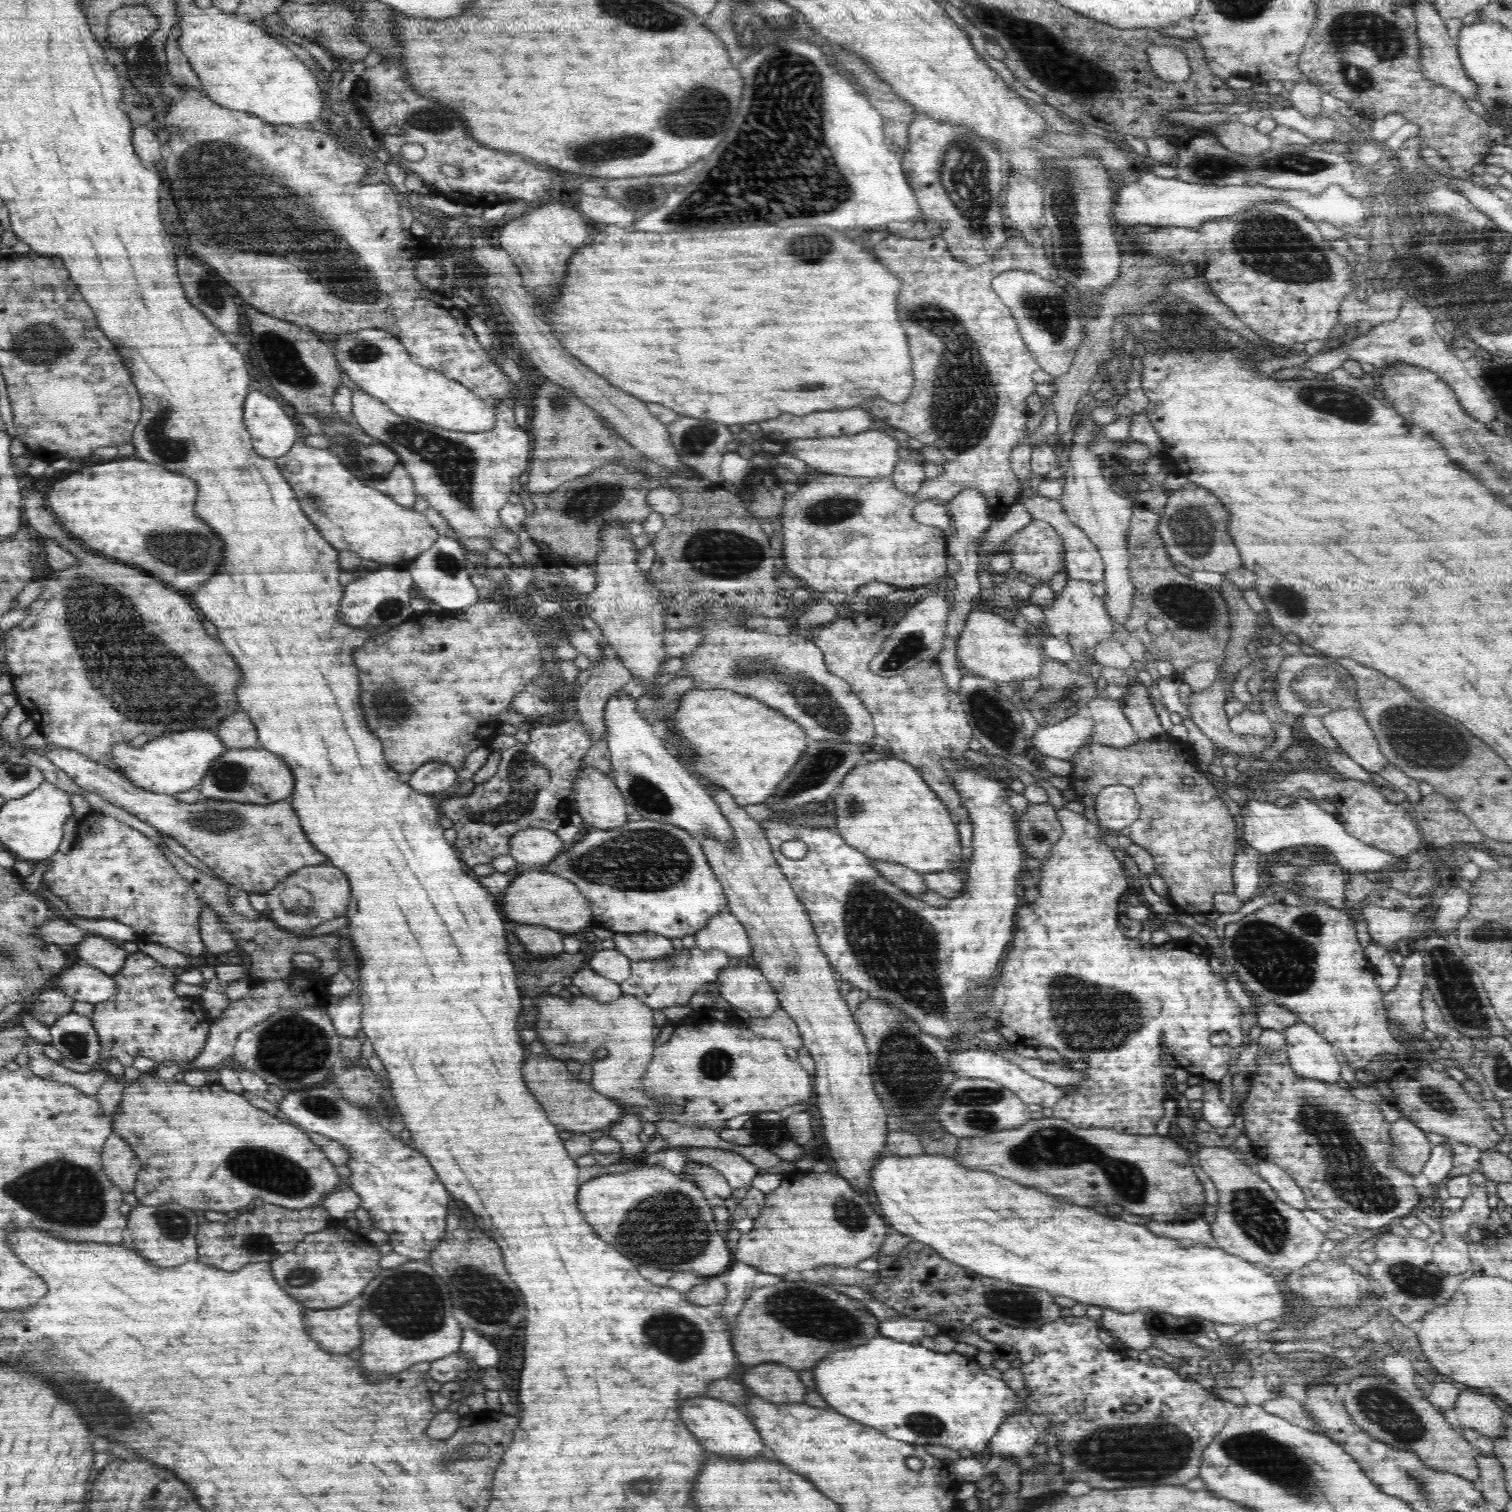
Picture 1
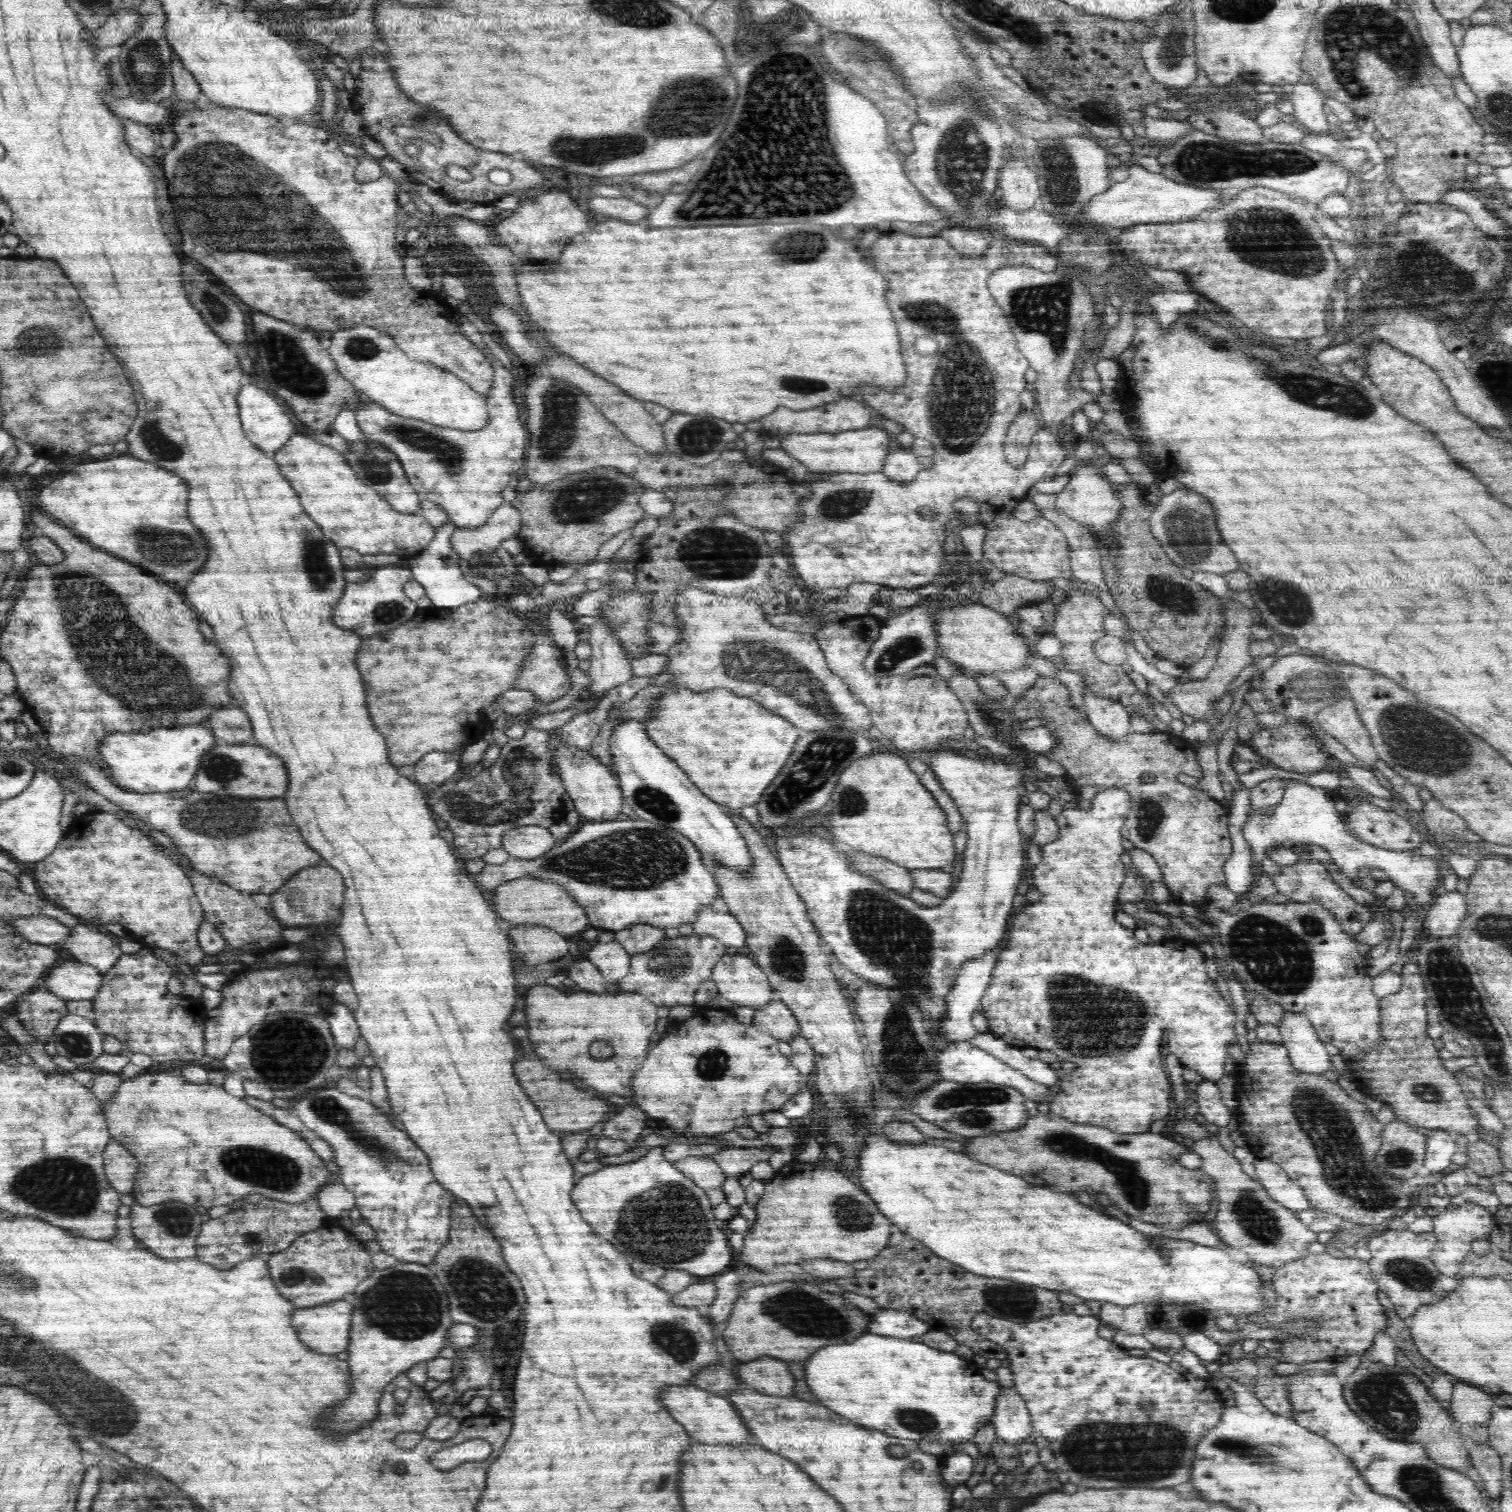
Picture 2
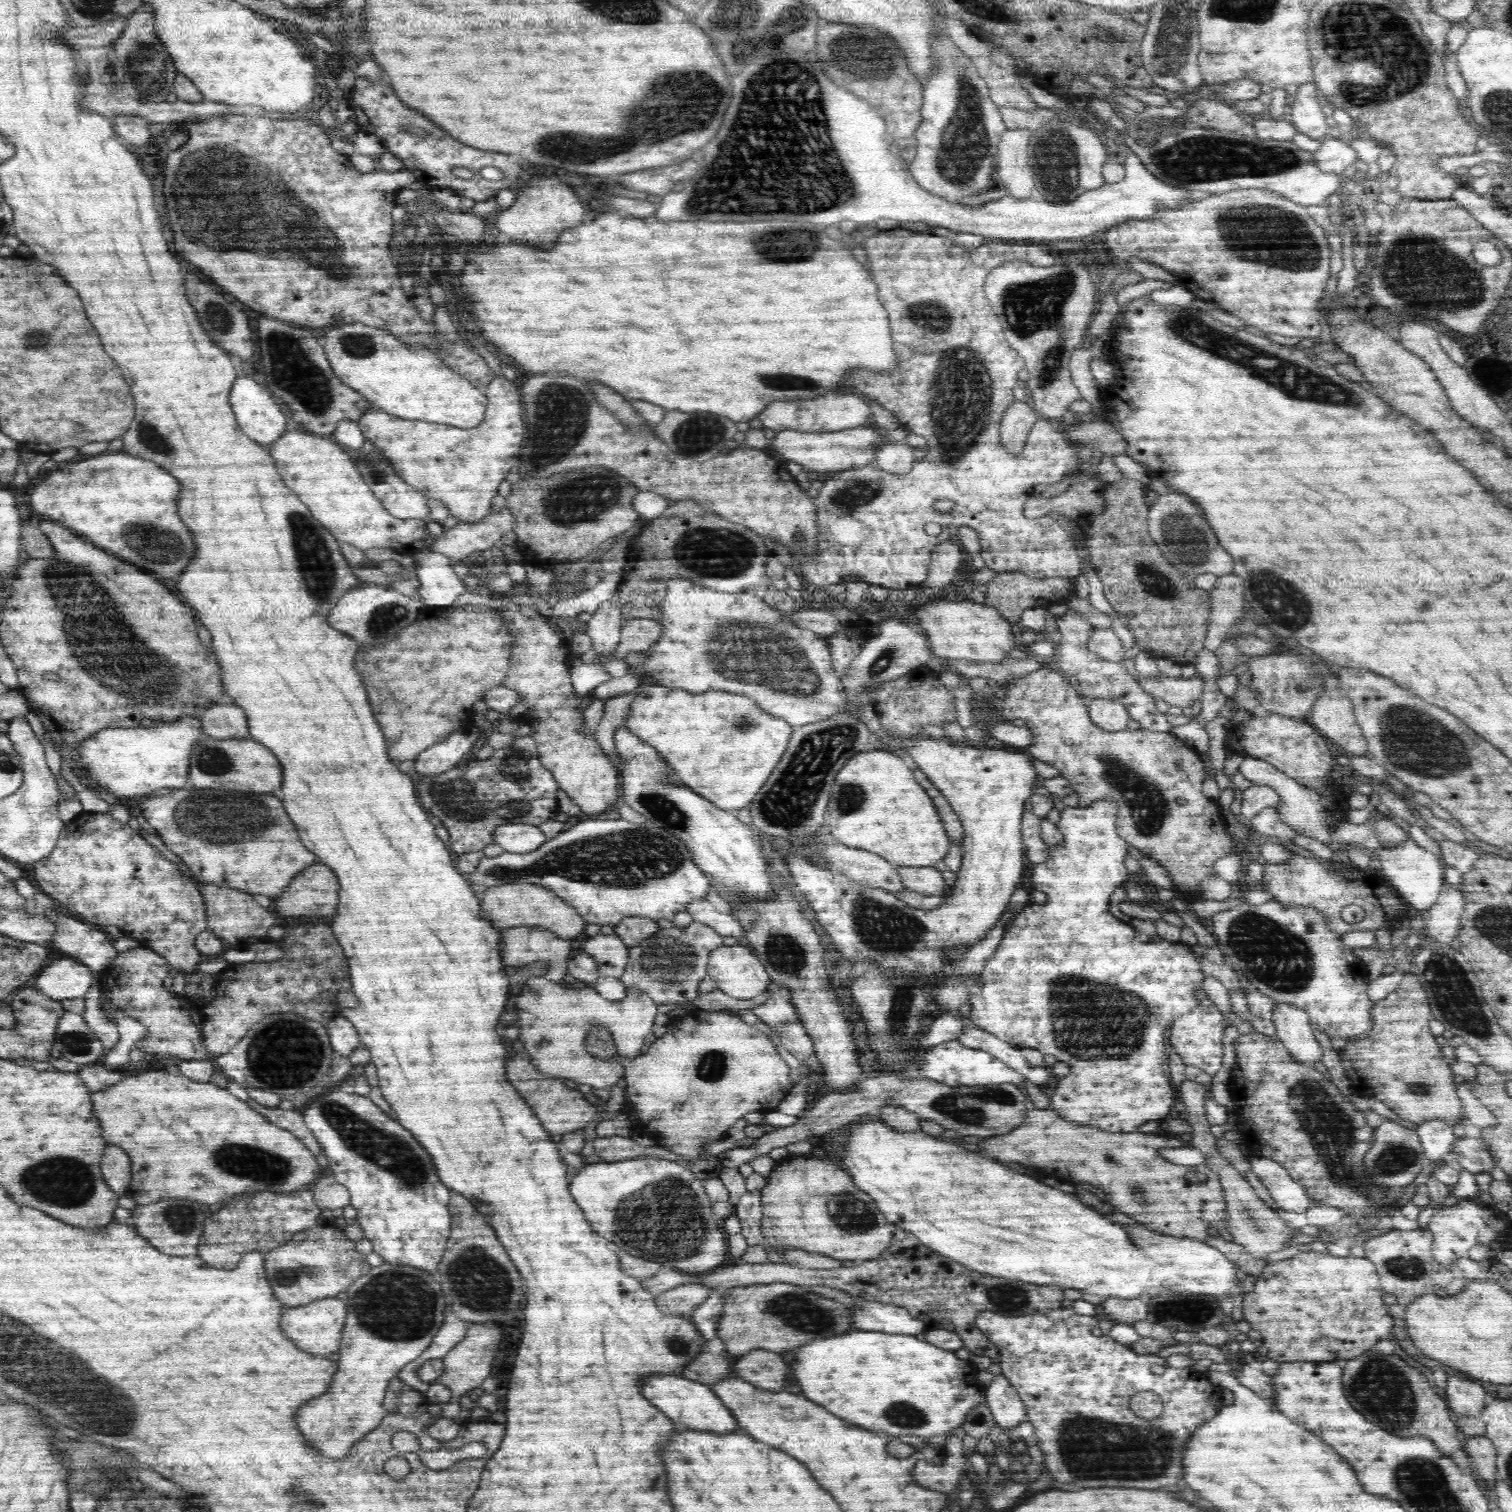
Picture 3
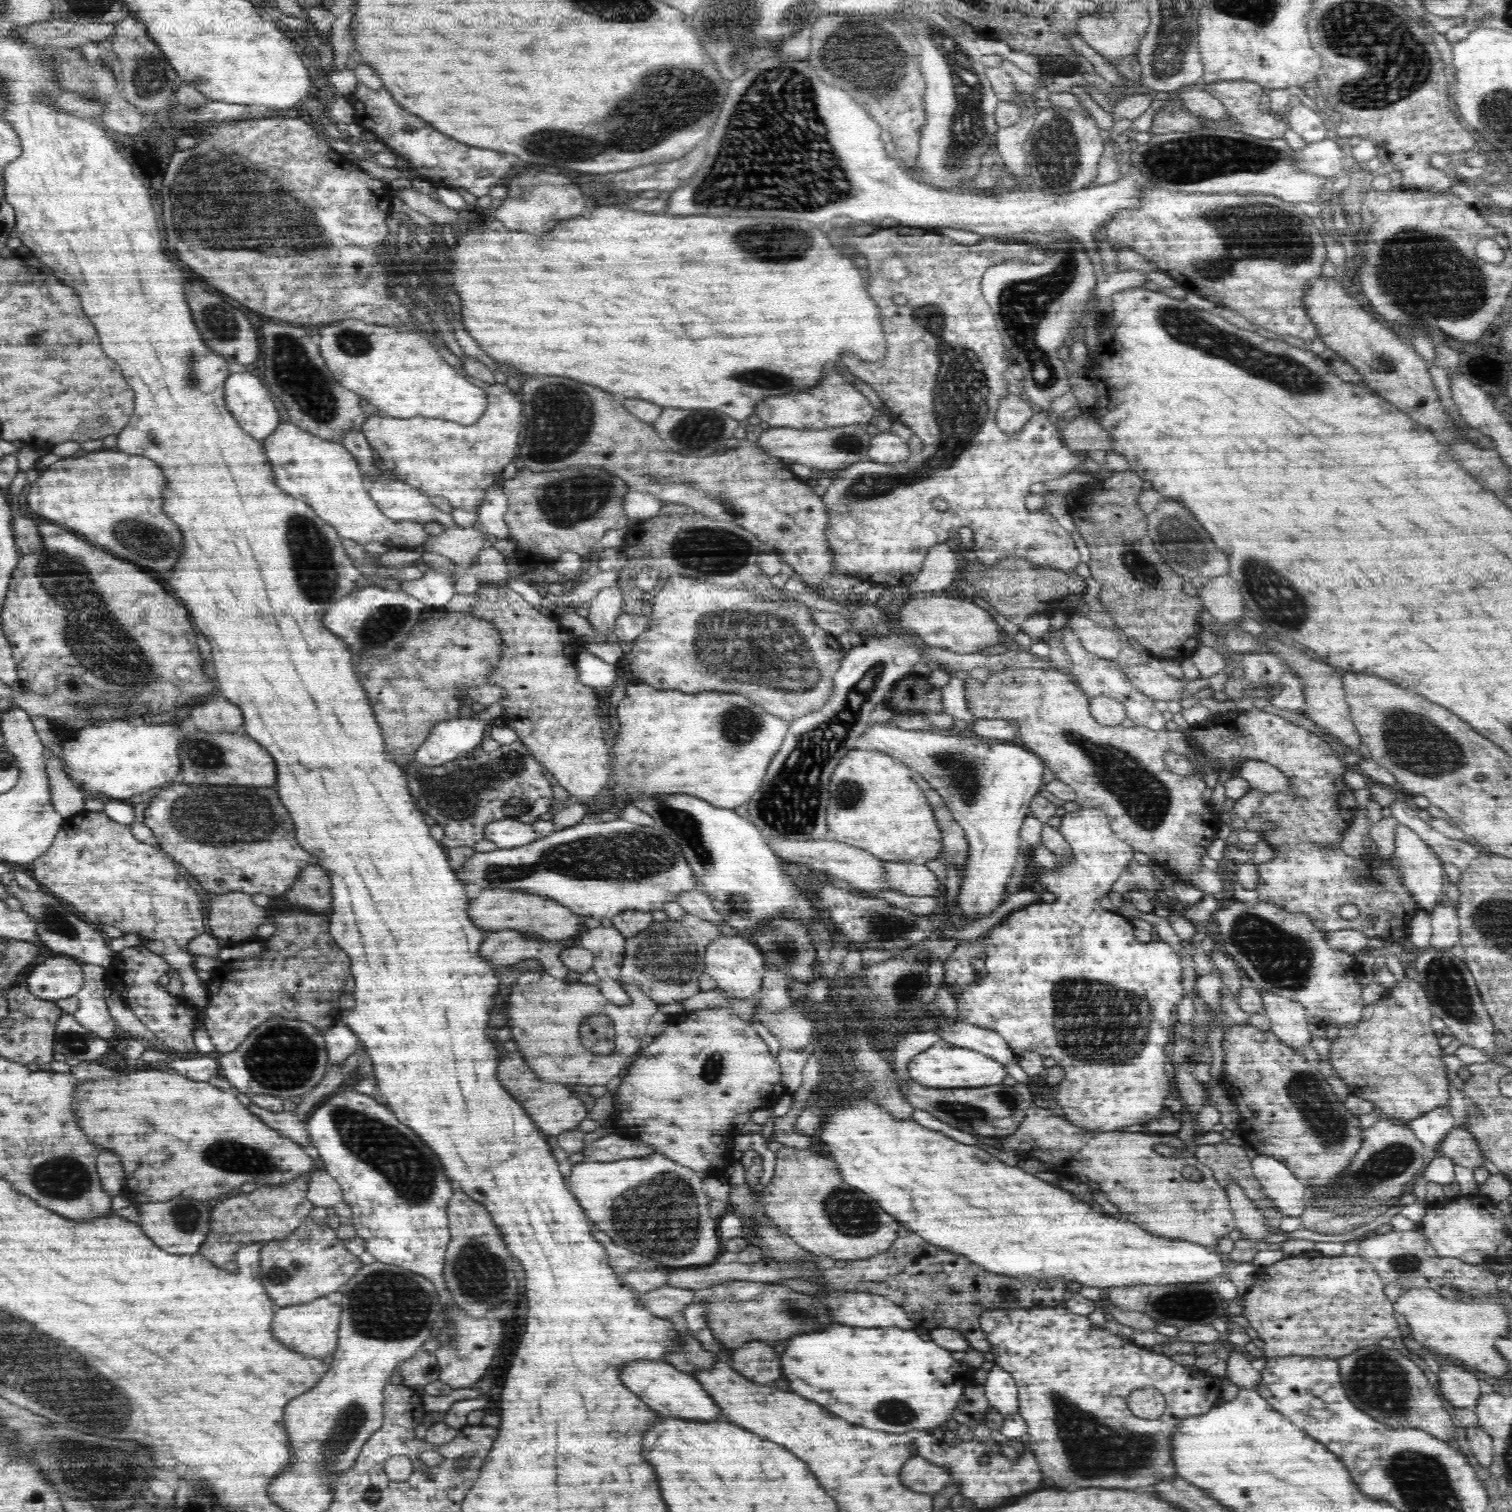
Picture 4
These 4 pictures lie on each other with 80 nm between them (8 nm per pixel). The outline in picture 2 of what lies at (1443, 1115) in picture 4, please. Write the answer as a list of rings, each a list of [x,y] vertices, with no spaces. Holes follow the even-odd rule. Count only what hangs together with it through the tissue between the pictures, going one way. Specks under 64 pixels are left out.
[[[1432,1130],[1429,1137],[1426,1136],[1426,1156],[1423,1166],[1430,1174],[1443,1173],[1452,1160],[1452,1155],[1460,1151],[1456,1145],[1454,1132],[1447,1130]]]

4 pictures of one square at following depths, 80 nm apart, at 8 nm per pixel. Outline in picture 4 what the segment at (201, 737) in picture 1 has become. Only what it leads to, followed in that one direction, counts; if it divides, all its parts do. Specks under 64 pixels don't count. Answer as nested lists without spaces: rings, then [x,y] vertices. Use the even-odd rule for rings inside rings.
[[[130,721],[88,724],[68,736],[66,744],[62,746],[66,772],[74,782],[84,784],[84,788],[90,792],[102,792],[112,796],[112,799],[127,800],[135,794],[163,786],[166,782],[176,783],[176,776],[182,772],[181,757],[177,752],[180,740],[180,730],[176,724],[138,724]]]

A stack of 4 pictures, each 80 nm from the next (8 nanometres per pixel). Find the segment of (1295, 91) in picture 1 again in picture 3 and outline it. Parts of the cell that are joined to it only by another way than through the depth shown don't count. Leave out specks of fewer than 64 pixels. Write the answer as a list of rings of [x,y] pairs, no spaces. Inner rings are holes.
[[[1306,83],[1298,85],[1294,93],[1291,114],[1287,117],[1298,133],[1322,140],[1329,136],[1331,121],[1325,115],[1323,98],[1317,85]]]

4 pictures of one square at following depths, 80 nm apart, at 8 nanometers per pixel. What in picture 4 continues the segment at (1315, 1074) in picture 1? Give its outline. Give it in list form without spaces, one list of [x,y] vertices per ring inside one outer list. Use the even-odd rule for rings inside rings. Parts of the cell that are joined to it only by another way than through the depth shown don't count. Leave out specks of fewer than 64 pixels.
[[[1259,989],[1258,991],[1264,1001],[1265,1014],[1270,1021],[1270,1030],[1284,1044],[1301,1053],[1302,1048],[1310,1045],[1312,1040],[1305,1008],[1292,999],[1282,998]]]

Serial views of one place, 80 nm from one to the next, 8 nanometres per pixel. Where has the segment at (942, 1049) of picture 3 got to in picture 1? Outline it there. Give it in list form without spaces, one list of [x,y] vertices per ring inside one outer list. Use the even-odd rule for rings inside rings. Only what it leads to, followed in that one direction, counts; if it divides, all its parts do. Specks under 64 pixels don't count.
[[[985,1048],[967,1049],[954,1052],[952,1056],[948,1056],[948,1066],[952,1066],[954,1076],[964,1077],[966,1079],[988,1078],[999,1082],[1002,1086],[1012,1090],[1014,1094],[1018,1094],[1022,1102],[1029,1104],[1040,1104],[1044,1108],[1052,1108],[1056,1106],[1056,1102],[1060,1100],[1062,1095],[1065,1095],[1064,1088],[1044,1082],[1040,1078],[1030,1076],[1020,1066],[1004,1059],[1002,1055],[992,1052]]]

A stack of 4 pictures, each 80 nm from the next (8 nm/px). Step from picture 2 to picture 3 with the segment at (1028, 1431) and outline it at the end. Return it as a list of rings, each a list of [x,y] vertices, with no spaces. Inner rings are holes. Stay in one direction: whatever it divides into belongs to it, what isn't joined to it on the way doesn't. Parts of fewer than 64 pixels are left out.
[[[1006,1375],[995,1376],[995,1379],[985,1387],[985,1396],[994,1422],[1006,1432],[1028,1421],[1023,1402]]]

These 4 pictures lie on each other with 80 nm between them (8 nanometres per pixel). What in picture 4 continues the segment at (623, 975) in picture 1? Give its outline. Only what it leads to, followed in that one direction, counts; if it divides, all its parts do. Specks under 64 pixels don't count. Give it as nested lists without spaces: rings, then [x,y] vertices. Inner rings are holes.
[[[584,928],[581,932],[581,945],[594,955],[593,970],[602,978],[620,979],[620,967],[624,960],[625,938],[616,928]]]

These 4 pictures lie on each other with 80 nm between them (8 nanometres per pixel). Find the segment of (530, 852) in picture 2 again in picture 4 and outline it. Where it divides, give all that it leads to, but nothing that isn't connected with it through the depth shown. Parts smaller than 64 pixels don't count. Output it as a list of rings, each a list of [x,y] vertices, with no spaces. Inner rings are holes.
[[[516,819],[494,820],[484,828],[485,839],[494,842],[498,849],[526,846],[541,838],[532,825]]]

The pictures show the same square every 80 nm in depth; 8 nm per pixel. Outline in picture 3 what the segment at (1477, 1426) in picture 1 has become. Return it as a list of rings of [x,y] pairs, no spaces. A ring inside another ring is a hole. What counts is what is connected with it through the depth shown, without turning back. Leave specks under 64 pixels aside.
[[[1448,1371],[1444,1398],[1447,1406],[1456,1412],[1458,1417],[1470,1416],[1480,1419],[1481,1410],[1487,1403],[1489,1395],[1475,1380]]]

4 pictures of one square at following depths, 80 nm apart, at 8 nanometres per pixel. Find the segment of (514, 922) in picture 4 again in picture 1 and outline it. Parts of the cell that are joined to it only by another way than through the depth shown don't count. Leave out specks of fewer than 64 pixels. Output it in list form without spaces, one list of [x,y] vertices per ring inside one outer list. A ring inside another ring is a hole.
[[[522,868],[512,880],[512,886],[506,890],[504,906],[504,914],[516,920],[516,924],[542,924],[558,932],[568,932],[568,935],[585,928],[592,917],[592,908],[589,908],[584,896],[577,892],[574,884],[564,880],[564,877],[537,868]]]

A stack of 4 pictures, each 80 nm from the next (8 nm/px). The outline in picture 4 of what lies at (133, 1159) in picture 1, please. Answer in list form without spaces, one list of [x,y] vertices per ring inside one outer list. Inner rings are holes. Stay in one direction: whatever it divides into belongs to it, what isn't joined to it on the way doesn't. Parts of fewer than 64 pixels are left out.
[[[103,1149],[96,1160],[96,1170],[104,1191],[112,1197],[120,1195],[126,1182],[120,1157],[112,1150]]]

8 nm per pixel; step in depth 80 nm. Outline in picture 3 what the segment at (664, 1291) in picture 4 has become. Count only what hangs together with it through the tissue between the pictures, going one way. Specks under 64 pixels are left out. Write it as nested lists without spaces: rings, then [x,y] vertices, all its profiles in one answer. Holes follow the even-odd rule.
[[[686,1283],[685,1285],[674,1286],[662,1294],[656,1296],[656,1305],[664,1313],[691,1314],[694,1307],[708,1298],[706,1291],[711,1288],[700,1283]]]

